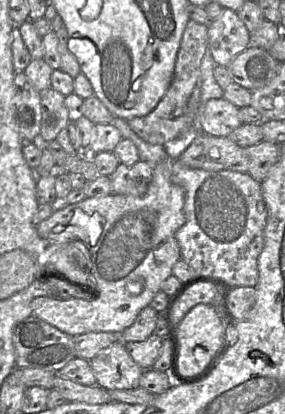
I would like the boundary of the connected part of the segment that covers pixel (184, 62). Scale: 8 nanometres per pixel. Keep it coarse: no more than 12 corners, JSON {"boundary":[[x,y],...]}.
{"boundary":[[189,20],[156,107],[127,120],[164,145],[198,126],[208,26]]}

